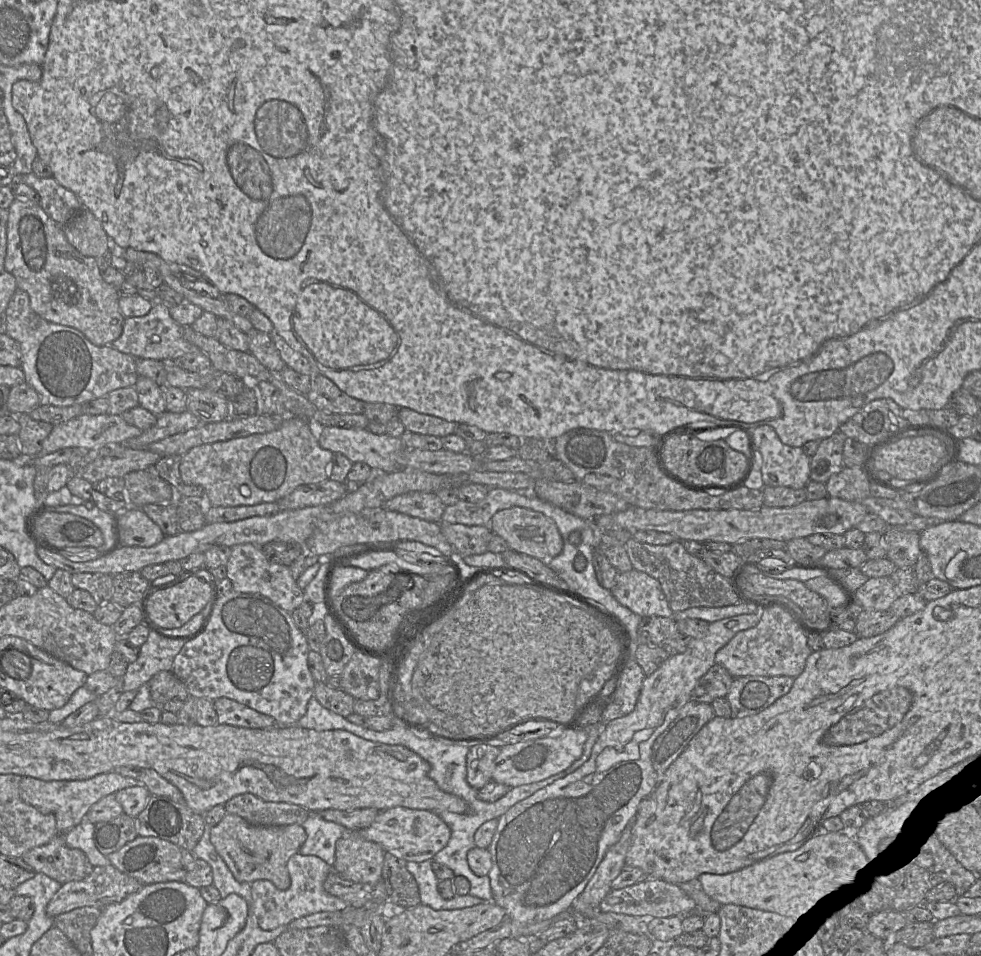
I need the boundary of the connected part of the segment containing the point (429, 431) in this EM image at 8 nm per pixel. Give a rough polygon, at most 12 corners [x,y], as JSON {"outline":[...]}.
{"outline":[[399,408],[397,417],[407,431],[443,438],[456,423]]}

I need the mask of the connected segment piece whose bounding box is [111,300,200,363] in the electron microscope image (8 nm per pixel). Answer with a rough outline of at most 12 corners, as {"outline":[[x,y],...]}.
{"outline":[[169,306],[125,318],[111,345],[167,363],[200,351],[184,339]]}

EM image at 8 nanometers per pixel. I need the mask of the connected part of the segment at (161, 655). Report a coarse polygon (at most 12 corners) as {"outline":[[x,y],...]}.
{"outline":[[151,629],[121,678],[137,691],[161,671],[172,671],[186,640]]}

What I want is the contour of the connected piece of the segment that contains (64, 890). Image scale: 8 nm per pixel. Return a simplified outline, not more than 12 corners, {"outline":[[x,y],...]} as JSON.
{"outline":[[110,863],[62,884],[50,917],[81,907],[104,908],[143,886]]}

